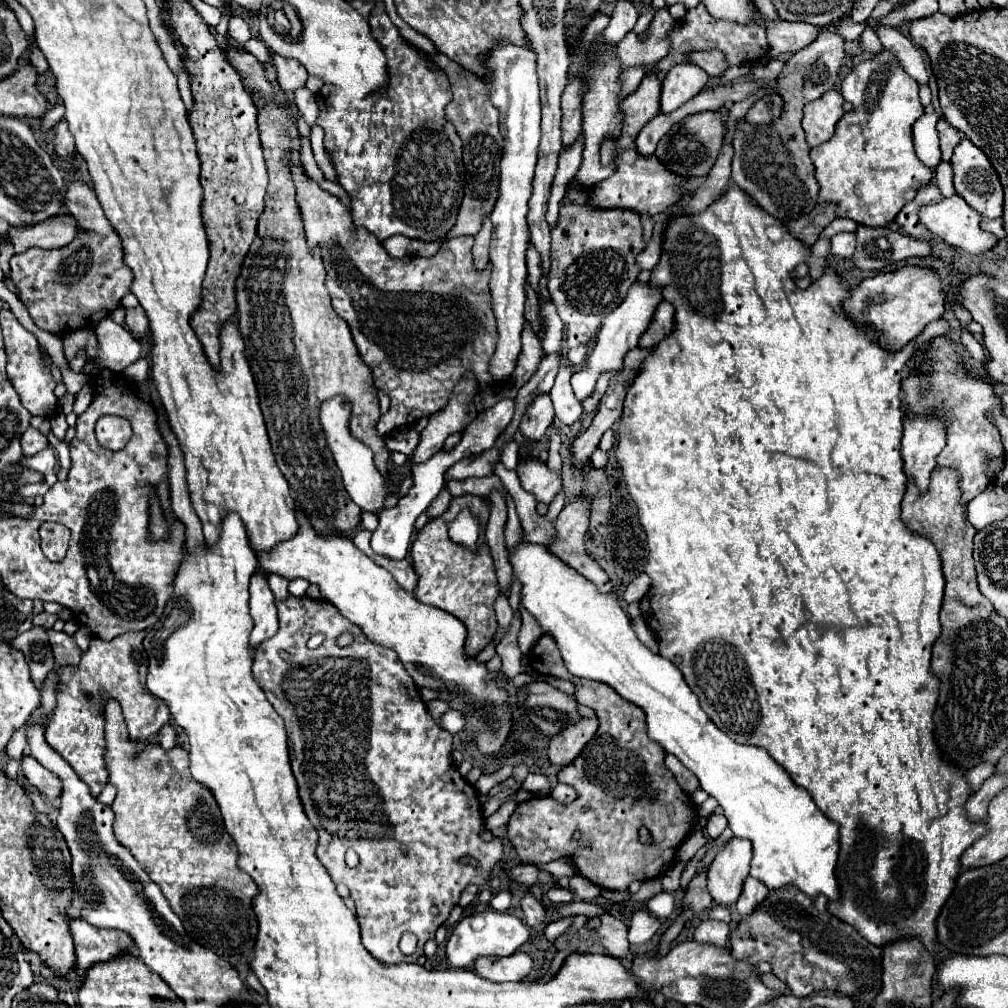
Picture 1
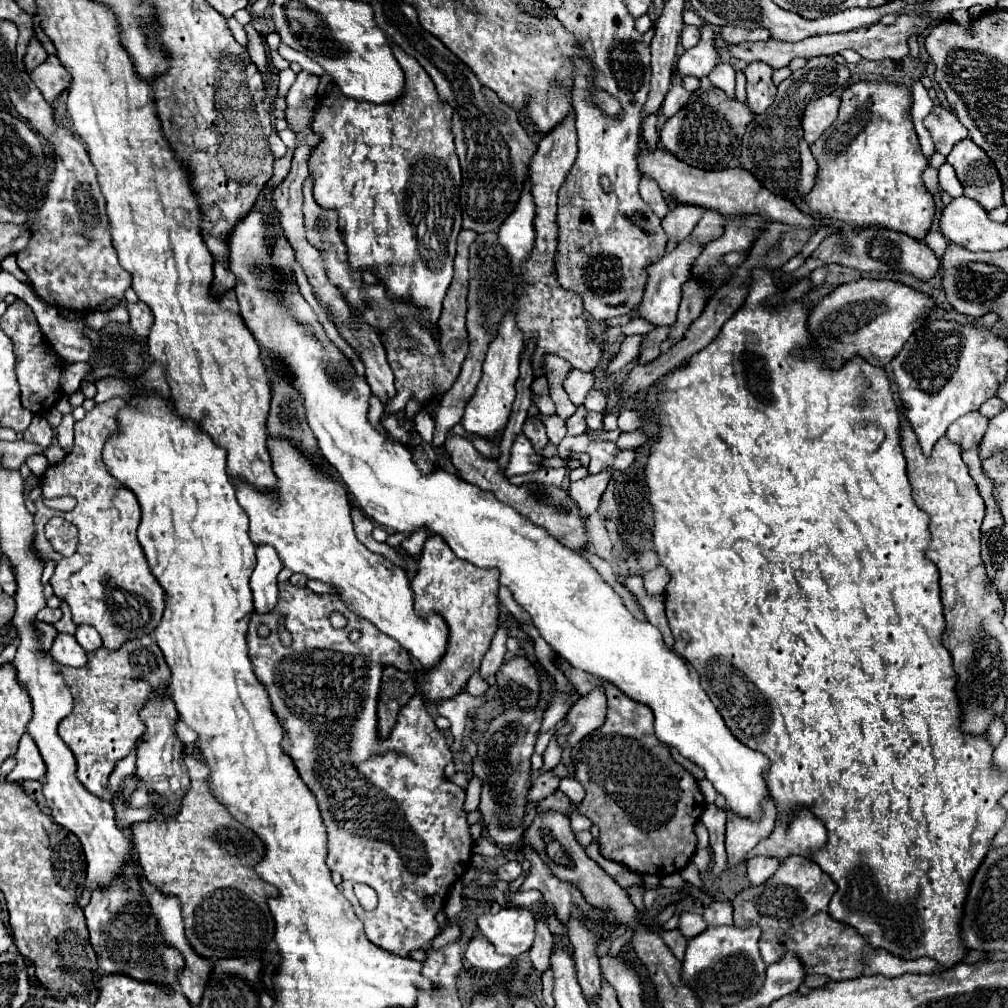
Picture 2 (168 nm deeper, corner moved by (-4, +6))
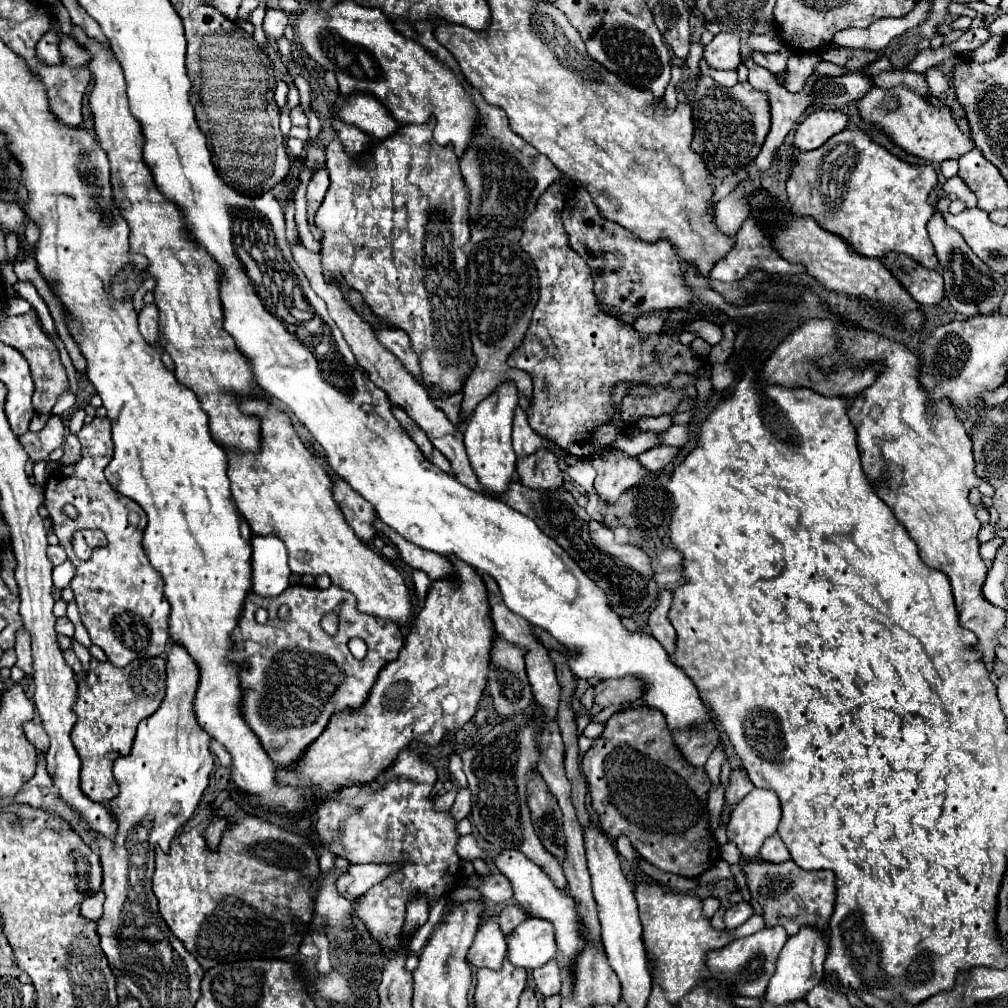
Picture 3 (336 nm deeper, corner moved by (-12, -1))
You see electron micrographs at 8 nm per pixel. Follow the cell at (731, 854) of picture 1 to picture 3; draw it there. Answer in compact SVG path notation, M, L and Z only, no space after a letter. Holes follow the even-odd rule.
M754 788L730 814L728 840L740 848L742 856L754 858L760 852L760 844L776 832L778 822L780 800L776 792Z

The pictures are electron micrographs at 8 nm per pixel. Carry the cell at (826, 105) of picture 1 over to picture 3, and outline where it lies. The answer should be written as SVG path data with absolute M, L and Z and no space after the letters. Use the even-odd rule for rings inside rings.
M822 108L808 114L794 132L792 146L796 150L816 150L820 148L828 138L848 128L848 118L840 110Z

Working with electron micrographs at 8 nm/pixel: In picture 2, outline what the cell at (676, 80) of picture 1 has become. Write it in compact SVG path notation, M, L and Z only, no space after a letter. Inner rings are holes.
M704 23L702 29L700 29L700 33L702 33L700 45L688 49L678 59L676 69L678 69L680 77L690 77L692 75L692 77L700 79L702 75L708 75L714 69L714 65L718 63L718 59L720 59L720 57L716 57L716 47L712 45L712 41L716 39L714 27L708 25L708 23Z

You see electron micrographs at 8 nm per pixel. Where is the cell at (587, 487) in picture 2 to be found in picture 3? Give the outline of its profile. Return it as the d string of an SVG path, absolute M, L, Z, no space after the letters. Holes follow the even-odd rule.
M608 448L604 456L588 462L596 470L594 490L608 504L614 504L624 490L632 488L646 474L646 468L636 458L624 456L620 450Z

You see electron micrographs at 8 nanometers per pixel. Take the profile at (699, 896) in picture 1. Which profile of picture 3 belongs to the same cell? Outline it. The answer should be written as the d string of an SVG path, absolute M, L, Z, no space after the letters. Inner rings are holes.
M744 768L732 770L732 774L730 774L730 786L726 790L726 804L728 804L728 808L734 810L736 804L738 804L738 800L742 796L746 796L752 788L754 788L754 784L750 782L750 778L748 778L748 774L746 774Z

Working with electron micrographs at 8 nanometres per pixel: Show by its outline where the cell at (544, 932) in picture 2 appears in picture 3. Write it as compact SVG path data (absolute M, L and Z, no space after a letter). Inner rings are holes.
M554 960L544 964L542 968L536 968L532 976L534 976L534 982L536 982L536 986L538 986L542 996L560 994L560 988L562 988L560 970L558 970L558 964Z

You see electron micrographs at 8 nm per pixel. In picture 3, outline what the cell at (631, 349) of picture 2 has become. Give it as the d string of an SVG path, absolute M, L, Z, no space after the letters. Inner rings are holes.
M644 314L634 320L634 328L644 336L662 332L662 326L664 326L664 318L660 314Z

